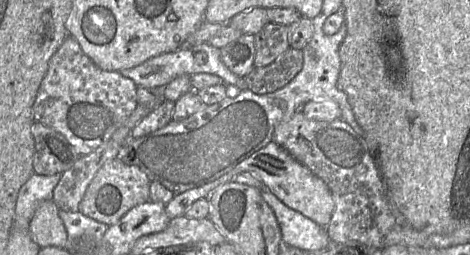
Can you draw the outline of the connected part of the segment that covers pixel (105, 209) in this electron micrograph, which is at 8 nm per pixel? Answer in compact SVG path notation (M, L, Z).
M120 158L107 161L97 172L80 203L79 211L108 226L117 223L130 209L150 200L150 179L135 165L127 165Z

